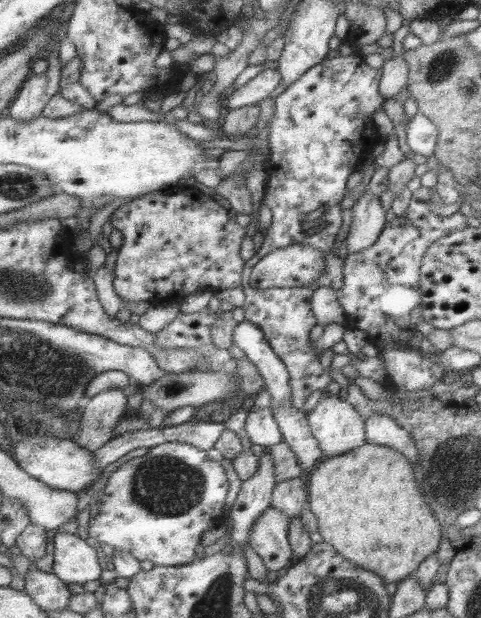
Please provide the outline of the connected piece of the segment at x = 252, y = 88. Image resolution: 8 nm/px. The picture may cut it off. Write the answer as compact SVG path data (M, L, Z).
M266 68L257 76L254 76L245 86L230 90L227 93L224 104L229 109L257 105L269 94L281 85L281 73L277 69Z

